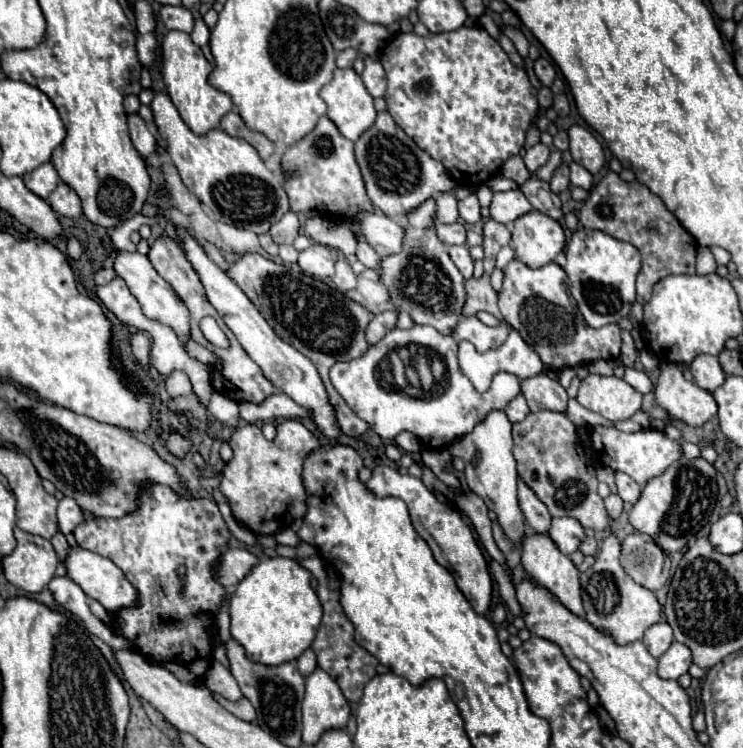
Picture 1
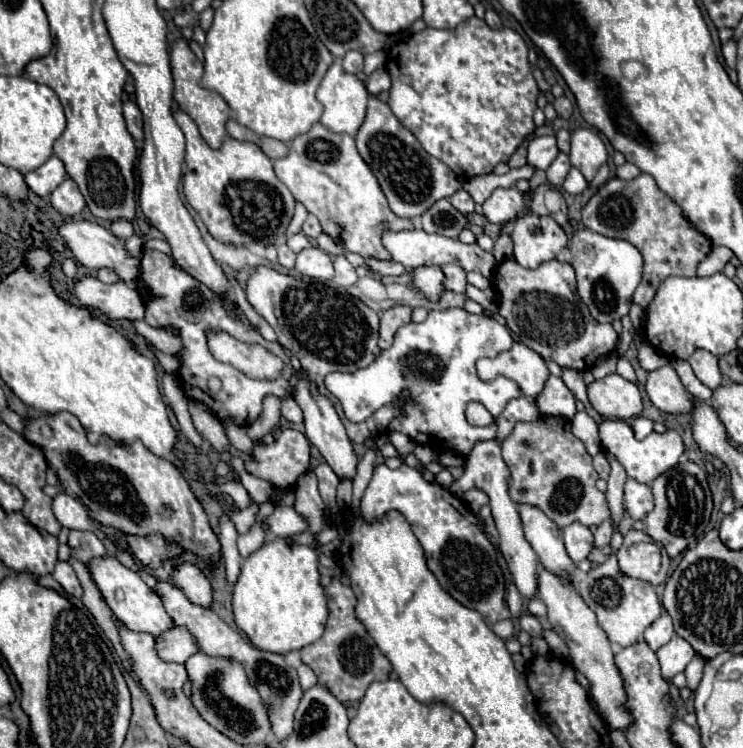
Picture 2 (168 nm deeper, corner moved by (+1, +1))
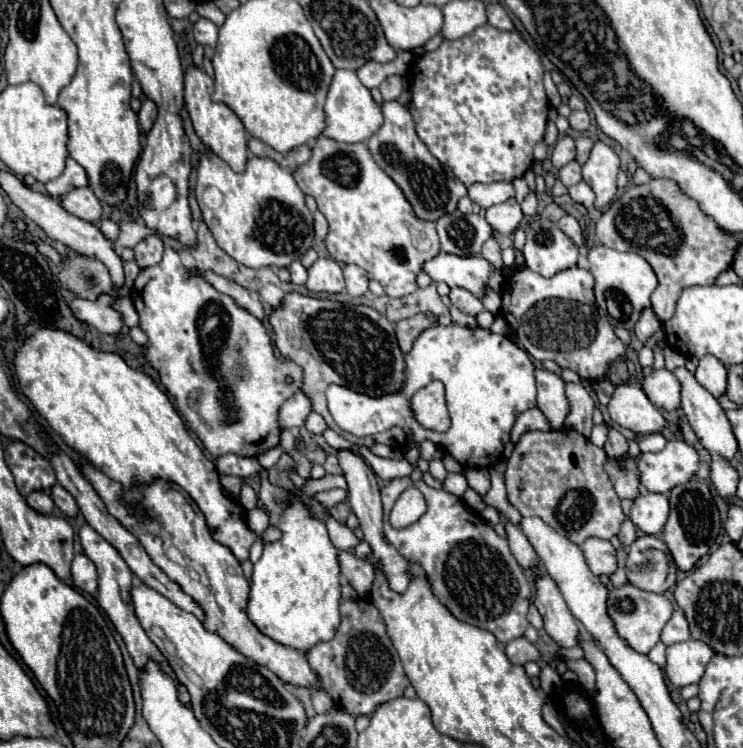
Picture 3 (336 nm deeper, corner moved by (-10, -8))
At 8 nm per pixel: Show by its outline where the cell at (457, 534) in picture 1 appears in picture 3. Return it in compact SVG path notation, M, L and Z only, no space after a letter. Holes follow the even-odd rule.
M410 477L392 479L382 489L382 505L384 533L388 541L402 557L422 567L432 593L456 619L494 633L500 643L508 643L524 635L530 625L526 613L532 603L534 585L510 553L508 541L496 535L496 531L480 515L468 511L452 493L446 493L444 489L436 491L424 481L412 481ZM408 487L416 487L424 495L428 511L410 527L394 529L388 523L388 515L400 493Z

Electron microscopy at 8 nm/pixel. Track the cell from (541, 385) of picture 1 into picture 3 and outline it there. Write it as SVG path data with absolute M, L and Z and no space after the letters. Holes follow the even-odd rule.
M566 383L566 397L572 407L570 415L566 419L566 427L576 429L584 437L590 437L590 431L594 427L594 423L592 423L594 399L580 383Z

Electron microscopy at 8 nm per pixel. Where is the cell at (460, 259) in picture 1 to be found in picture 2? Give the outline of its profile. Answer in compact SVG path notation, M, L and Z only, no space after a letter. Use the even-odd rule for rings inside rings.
M445 264L445 286L453 292L465 292L467 288L467 272L459 264Z

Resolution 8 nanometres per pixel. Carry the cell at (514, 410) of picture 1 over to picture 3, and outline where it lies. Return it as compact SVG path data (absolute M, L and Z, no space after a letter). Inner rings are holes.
M532 407L524 413L520 413L520 417L516 419L514 423L514 429L512 429L512 443L518 443L518 439L526 433L526 431L548 431L550 429L550 423L548 419L544 417L544 413L538 409L538 407Z

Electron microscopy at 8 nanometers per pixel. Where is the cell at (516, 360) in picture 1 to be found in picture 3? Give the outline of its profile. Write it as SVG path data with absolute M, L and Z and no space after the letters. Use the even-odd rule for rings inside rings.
M536 369L538 383L538 409L548 417L552 429L564 427L564 417L568 417L568 399L564 395L564 381L546 369Z

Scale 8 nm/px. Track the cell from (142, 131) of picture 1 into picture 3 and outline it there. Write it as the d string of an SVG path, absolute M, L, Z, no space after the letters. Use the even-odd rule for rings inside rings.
M144 99L144 101L142 101L142 109L140 109L140 113L138 113L138 121L140 121L142 131L150 131L150 127L152 127L154 121L156 121L156 113L158 113L156 103L154 103L152 99Z

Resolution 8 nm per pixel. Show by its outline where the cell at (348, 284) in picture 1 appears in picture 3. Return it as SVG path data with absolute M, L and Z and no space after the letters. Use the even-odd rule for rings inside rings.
M344 265L346 291L352 297L362 297L368 293L368 275L358 265Z

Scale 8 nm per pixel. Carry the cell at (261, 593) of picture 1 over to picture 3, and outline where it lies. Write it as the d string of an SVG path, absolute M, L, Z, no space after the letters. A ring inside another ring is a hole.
M264 479L258 497L268 513L270 525L282 531L282 537L272 543L264 543L262 557L254 565L248 617L274 641L308 651L320 641L330 641L340 625L338 549L328 537L324 521L312 517L310 509L292 491Z

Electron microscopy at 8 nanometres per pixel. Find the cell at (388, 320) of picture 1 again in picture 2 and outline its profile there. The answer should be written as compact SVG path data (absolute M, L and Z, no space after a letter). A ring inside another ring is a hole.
M393 306L381 312L381 328L379 328L379 348L387 350L393 344L395 332L411 322L411 308L409 306Z

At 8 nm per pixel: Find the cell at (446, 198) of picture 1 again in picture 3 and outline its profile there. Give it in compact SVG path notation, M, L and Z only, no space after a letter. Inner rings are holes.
M458 209L440 217L436 229L442 241L442 251L458 257L480 255L486 239L492 237L492 227L480 215L464 215Z

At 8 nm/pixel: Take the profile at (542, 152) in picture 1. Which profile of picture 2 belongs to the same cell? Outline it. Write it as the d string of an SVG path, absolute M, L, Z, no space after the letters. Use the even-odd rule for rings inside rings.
M539 136L533 138L529 144L529 154L527 154L527 164L539 170L547 170L549 164L557 158L559 148L555 144L555 136Z

